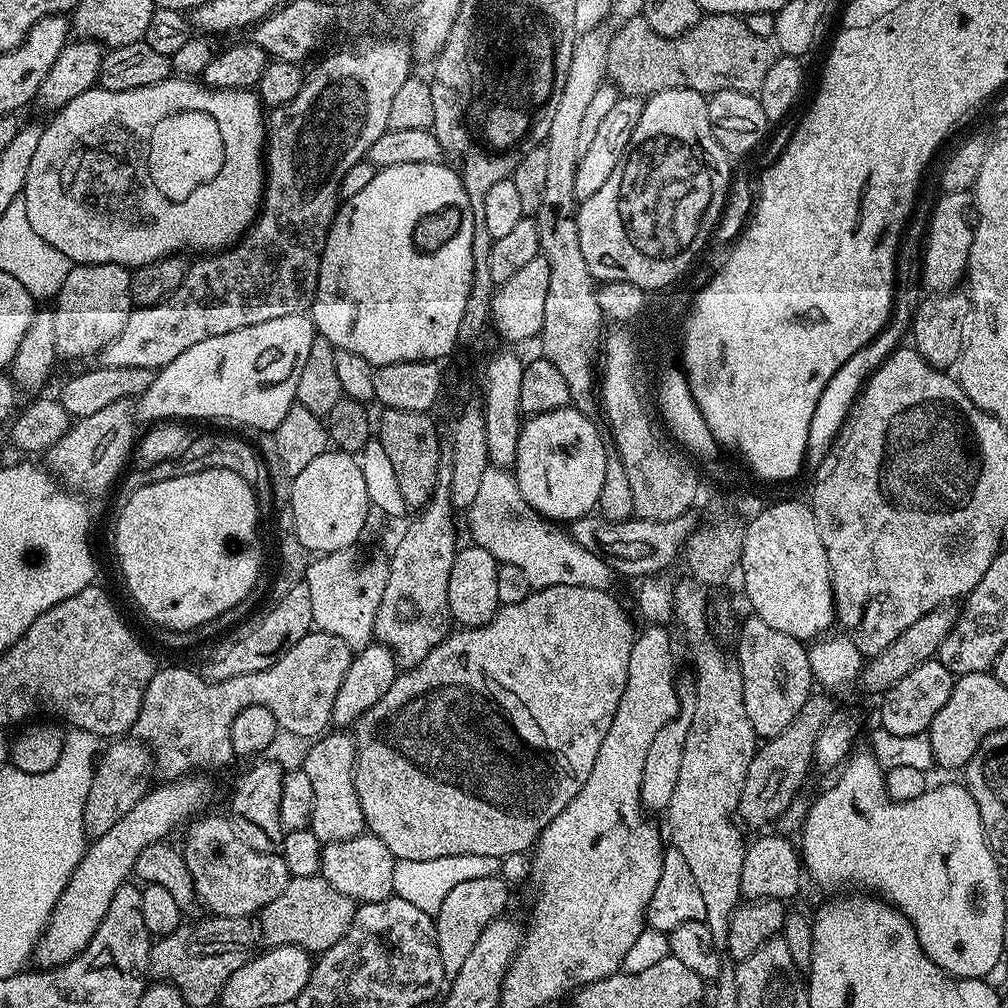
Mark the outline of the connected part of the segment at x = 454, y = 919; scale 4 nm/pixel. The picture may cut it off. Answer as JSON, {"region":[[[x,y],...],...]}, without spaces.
{"region":[[[497,874],[486,878],[469,878],[467,882],[458,882],[442,906],[434,914],[436,922],[436,937],[438,938],[438,954],[442,954],[442,970],[445,977],[451,978],[462,970],[470,950],[482,938],[482,930],[490,926],[501,915],[500,912],[508,904],[508,884],[503,880],[503,875]]]}

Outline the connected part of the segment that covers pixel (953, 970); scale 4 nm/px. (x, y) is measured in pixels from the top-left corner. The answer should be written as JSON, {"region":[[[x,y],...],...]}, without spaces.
{"region":[[[868,750],[859,752],[857,751],[839,769],[839,772],[841,771],[840,777],[833,782],[832,788],[826,789],[808,810],[808,817],[804,820],[804,838],[802,842],[800,841],[802,864],[806,869],[807,875],[809,872],[824,888],[836,888],[839,884],[861,884],[864,887],[861,889],[875,890],[877,893],[885,892],[885,894],[880,894],[887,897],[891,903],[895,904],[908,917],[908,921],[914,926],[916,937],[922,946],[922,950],[943,972],[947,972],[950,976],[955,976],[957,980],[986,978],[990,974],[990,969],[998,961],[1005,959],[1006,956],[1006,953],[1004,953],[1004,927],[1006,927],[1006,921],[1003,909],[1003,890],[1006,887],[1006,881],[1004,881],[1005,873],[1002,871],[1000,863],[994,858],[992,848],[988,844],[987,838],[984,837],[982,818],[978,814],[978,806],[974,802],[974,798],[968,793],[967,787],[960,783],[940,784],[937,788],[936,785],[929,787],[927,792],[913,800],[899,802],[889,800],[886,791],[886,780],[882,775],[882,769],[875,755]]]}

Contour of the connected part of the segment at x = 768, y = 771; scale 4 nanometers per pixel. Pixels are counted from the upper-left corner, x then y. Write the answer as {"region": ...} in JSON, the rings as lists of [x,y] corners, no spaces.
{"region":[[[813,694],[808,701],[798,710],[794,722],[782,730],[782,734],[769,736],[757,747],[750,762],[750,768],[746,773],[745,785],[742,786],[742,794],[739,808],[739,819],[749,824],[756,830],[764,830],[771,820],[776,820],[791,804],[796,796],[796,791],[804,784],[808,771],[814,768],[814,757],[816,755],[816,743],[818,734],[826,726],[834,711],[831,695]]]}

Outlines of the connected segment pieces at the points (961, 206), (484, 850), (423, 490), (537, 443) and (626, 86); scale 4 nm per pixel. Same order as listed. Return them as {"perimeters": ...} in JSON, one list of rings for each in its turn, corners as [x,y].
{"perimeters":[[[[944,192],[941,200],[930,208],[926,239],[922,245],[920,278],[922,288],[928,294],[955,292],[961,287],[968,270],[972,245],[973,221],[970,213],[974,208],[974,196],[967,192]]],[[[590,586],[538,588],[526,598],[522,598],[522,602],[503,605],[494,619],[486,626],[449,631],[448,637],[438,646],[434,646],[434,650],[430,650],[430,654],[426,654],[426,658],[422,658],[420,664],[401,671],[397,675],[396,681],[390,686],[390,690],[386,690],[386,694],[382,694],[382,698],[378,698],[378,702],[374,702],[374,706],[370,706],[370,710],[366,710],[366,714],[362,714],[356,719],[354,725],[354,739],[356,741],[354,786],[358,794],[358,802],[362,806],[365,829],[371,835],[382,838],[382,842],[386,842],[386,850],[390,850],[390,854],[394,854],[397,860],[433,860],[443,856],[494,856],[505,858],[504,856],[516,856],[519,852],[525,851],[524,853],[527,853],[535,845],[536,839],[542,834],[542,830],[546,830],[546,826],[550,826],[550,822],[554,822],[554,818],[558,818],[558,814],[562,814],[562,810],[574,798],[574,794],[578,794],[578,790],[582,790],[586,778],[590,778],[590,770],[594,770],[594,762],[598,758],[602,738],[606,738],[606,730],[610,730],[610,722],[614,722],[614,714],[618,714],[618,702],[626,690],[628,671],[630,670],[630,650],[636,638],[637,633],[632,632],[632,620],[624,613],[623,606],[608,593],[608,590],[591,588]]],[[[387,409],[385,416],[378,420],[378,437],[394,466],[395,477],[398,478],[401,496],[407,507],[419,510],[432,496],[438,478],[439,452],[442,436],[436,429],[433,418],[427,412],[411,412],[410,410]]],[[[569,406],[540,412],[523,421],[518,438],[514,475],[518,490],[531,506],[533,513],[552,522],[571,522],[589,515],[597,507],[610,452],[609,449],[604,449],[604,440],[600,437],[599,430],[592,425],[592,419],[591,415],[580,412],[575,406]]],[[[730,14],[701,15],[700,20],[681,36],[659,36],[644,20],[643,15],[630,16],[616,33],[611,33],[606,44],[606,76],[617,89],[626,96],[647,98],[655,92],[685,88],[695,92],[711,94],[718,90],[738,90],[756,94],[778,57],[773,41],[767,36],[759,36],[746,26],[743,18]]]]}

